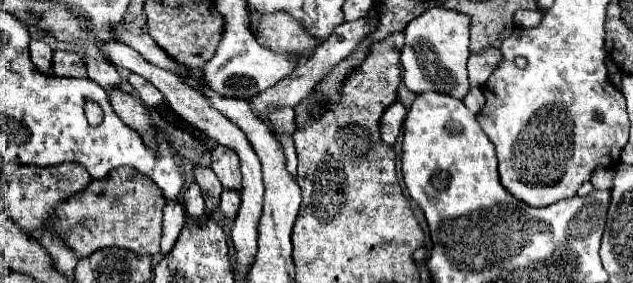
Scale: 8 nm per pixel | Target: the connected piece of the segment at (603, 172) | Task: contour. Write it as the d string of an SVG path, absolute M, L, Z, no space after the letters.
M598 167L590 179L590 183L594 185L594 189L610 189L612 187L612 179L614 179L614 169L612 167Z

